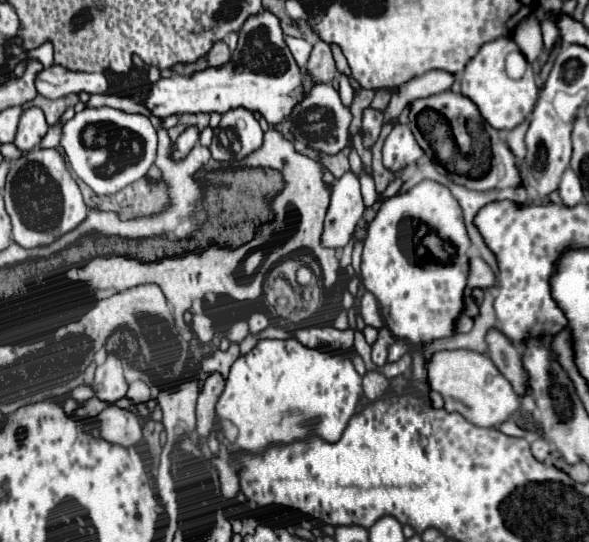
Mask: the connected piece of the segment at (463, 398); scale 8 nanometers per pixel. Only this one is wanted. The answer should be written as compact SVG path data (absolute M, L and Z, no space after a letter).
M439 351L427 363L431 389L441 393L445 399L445 409L449 413L461 413L469 423L479 427L497 427L503 421L511 419L521 403L519 395L513 391L509 381L501 375L501 371L493 365L493 361L475 351Z

